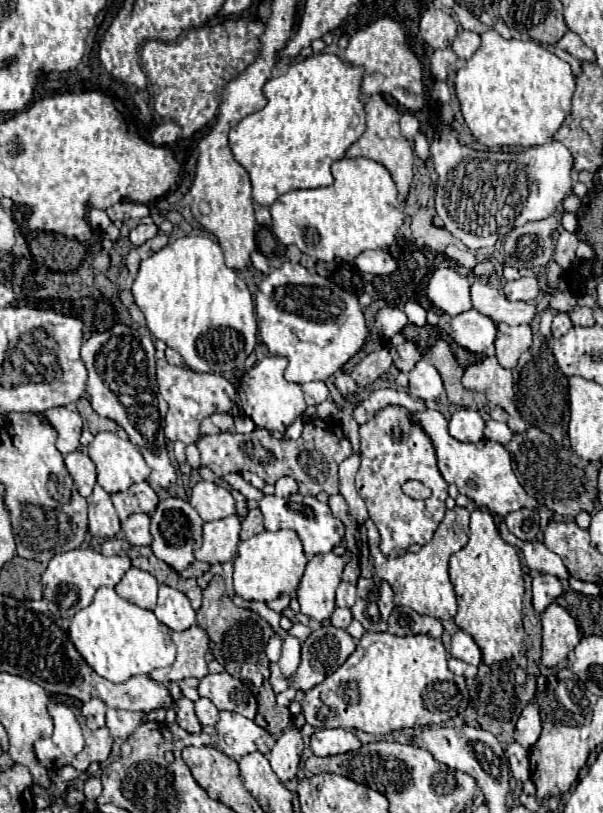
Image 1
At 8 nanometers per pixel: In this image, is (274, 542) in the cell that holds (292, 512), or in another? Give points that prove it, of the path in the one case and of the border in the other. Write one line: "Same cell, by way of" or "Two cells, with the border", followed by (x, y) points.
Two cells, with the border (266, 530), (275, 532), (281, 529), (293, 529), (299, 535), (305, 555), (308, 558)

